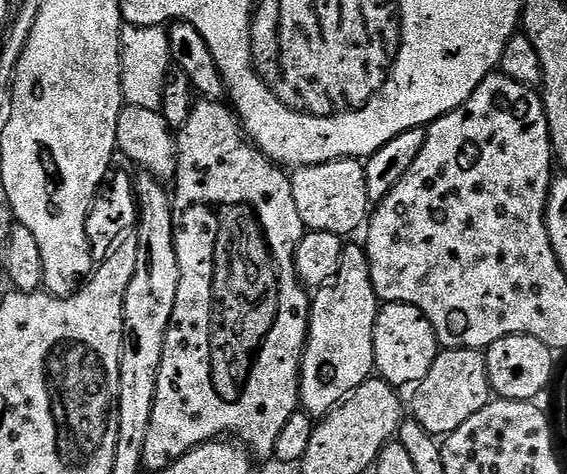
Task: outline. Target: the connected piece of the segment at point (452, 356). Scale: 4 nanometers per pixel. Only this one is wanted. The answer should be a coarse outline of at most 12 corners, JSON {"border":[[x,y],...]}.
{"border":[[442,348],[412,393],[438,439],[491,400],[484,352]]}

